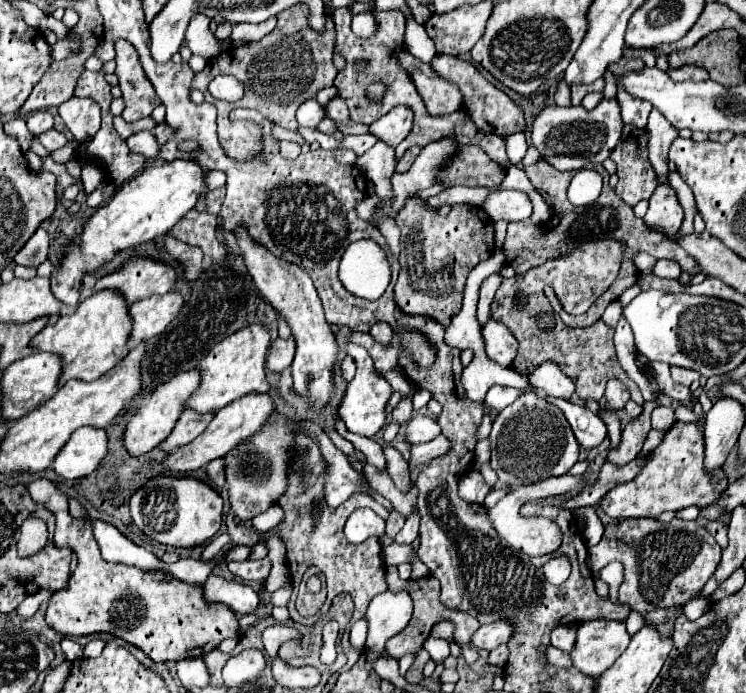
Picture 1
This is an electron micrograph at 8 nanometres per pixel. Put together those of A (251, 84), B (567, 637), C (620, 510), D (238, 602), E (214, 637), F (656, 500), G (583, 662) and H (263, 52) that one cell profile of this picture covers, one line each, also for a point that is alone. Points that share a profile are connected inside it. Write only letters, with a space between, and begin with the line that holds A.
A H
B
C F
D
E
G

